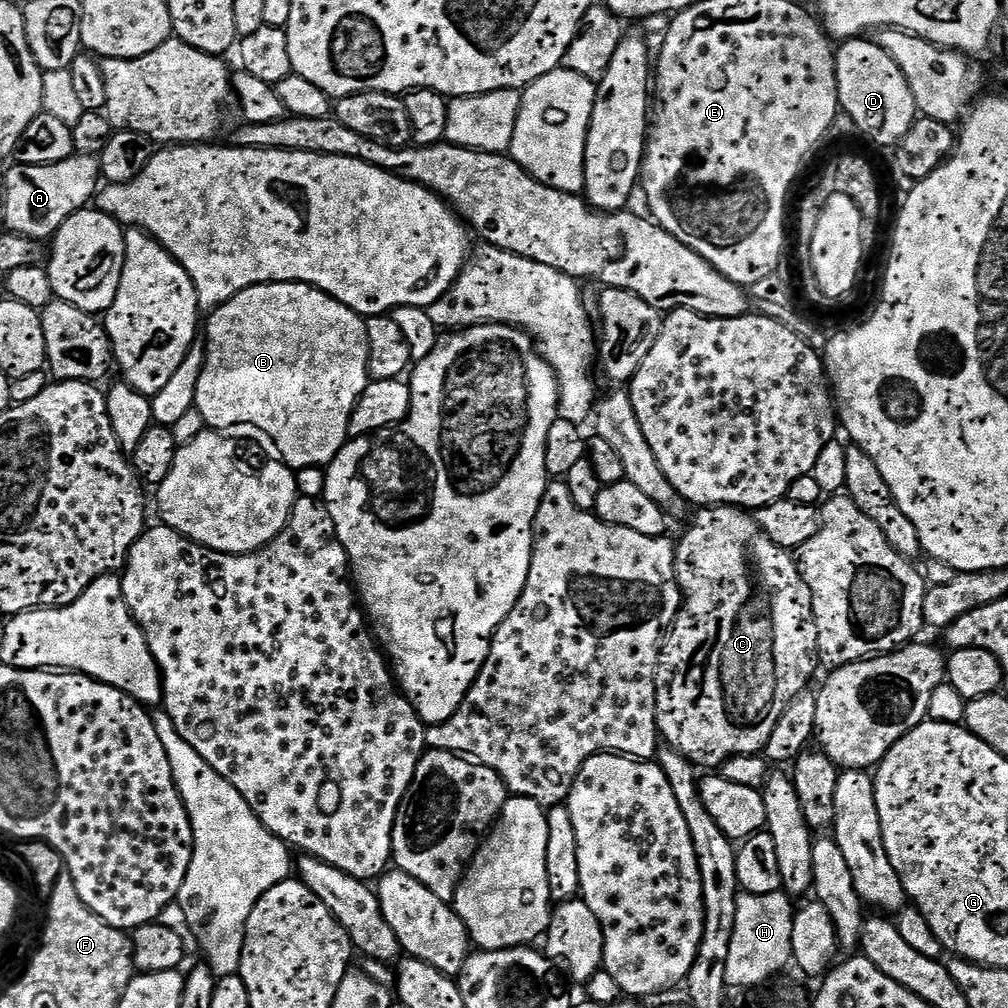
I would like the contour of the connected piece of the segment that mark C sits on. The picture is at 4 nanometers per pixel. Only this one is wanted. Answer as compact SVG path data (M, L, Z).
M704 506L692 520L692 525L684 532L684 537L676 544L676 579L684 597L676 622L672 625L660 649L660 665L656 667L656 731L659 739L667 747L680 752L700 770L719 769L726 761L736 756L754 756L763 753L766 742L770 742L770 734L774 734L774 726L778 726L778 718L786 714L796 697L809 687L812 675L818 669L818 626L814 618L812 591L800 573L799 563L789 549L770 542L770 538L762 530L762 526L751 511L743 508L727 506Z

